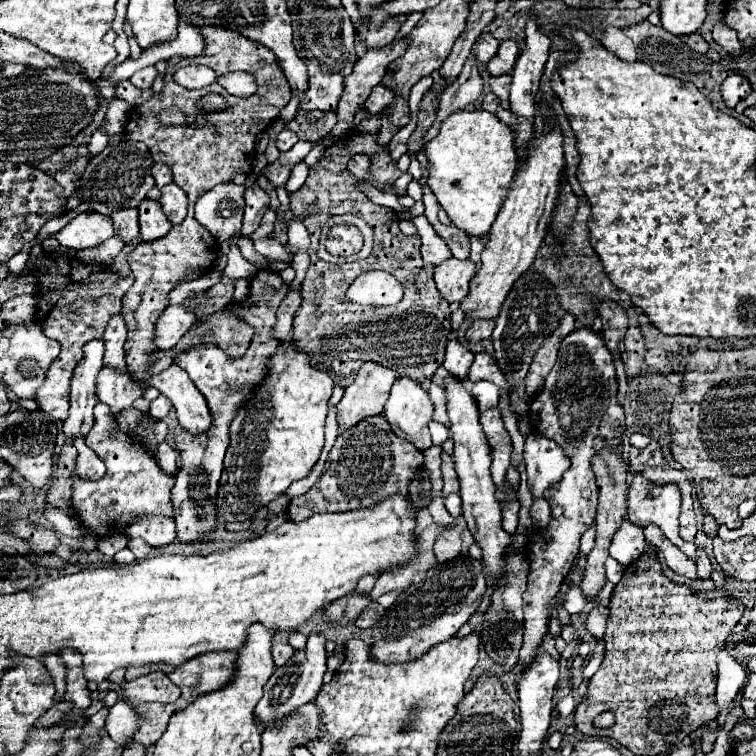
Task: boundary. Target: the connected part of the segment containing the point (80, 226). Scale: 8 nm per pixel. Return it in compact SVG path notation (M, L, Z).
M92 212L92 214L78 214L74 220L70 220L56 234L56 240L66 248L84 250L94 248L112 236L114 236L112 220L108 216Z

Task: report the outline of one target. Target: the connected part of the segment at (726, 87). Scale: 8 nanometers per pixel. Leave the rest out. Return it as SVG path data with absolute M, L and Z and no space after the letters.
M730 72L728 78L722 82L722 102L728 106L728 108L734 108L740 100L744 100L752 88L748 84L748 80L742 76L742 74L736 74L736 72Z

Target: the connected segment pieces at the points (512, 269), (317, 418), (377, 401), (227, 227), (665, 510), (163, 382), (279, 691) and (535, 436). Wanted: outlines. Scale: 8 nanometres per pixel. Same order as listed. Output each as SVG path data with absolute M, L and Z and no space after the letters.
M552 128L548 134L540 132L532 140L528 148L528 158L516 172L508 198L504 200L498 218L490 228L488 242L482 252L482 266L470 282L470 292L460 302L460 310L466 314L466 318L496 318L502 302L514 286L514 280L518 280L518 276L522 276L522 272L526 272L532 266L536 252L546 236L550 214L558 198L558 182L562 168L562 130Z
M282 342L278 348L278 354L270 358L272 368L268 378L254 390L252 400L238 412L234 422L230 424L230 446L224 458L224 470L218 484L216 494L216 514L224 522L244 522L252 520L252 516L268 506L274 498L284 494L292 482L306 478L324 446L324 422L328 416L328 400L332 396L334 380L328 372L320 372L314 366L310 366L308 354L298 352L292 348L292 344Z
M364 364L356 374L354 384L346 388L336 406L340 430L352 428L370 416L384 414L394 380L396 376L390 368L384 368L382 364Z
M234 182L220 184L218 188L212 188L202 196L202 200L196 202L196 220L218 240L226 242L228 238L240 234L242 228L242 214L244 214L244 186L238 186Z
M634 474L632 486L630 486L630 494L628 494L628 520L640 528L646 528L648 524L656 524L664 536L678 546L688 558L696 560L696 546L692 542L684 542L678 536L678 514L680 514L680 492L676 488L676 484L668 484L668 486L656 486L652 482L648 482L642 474Z
M176 364L168 366L160 374L150 378L150 386L158 388L174 404L178 422L190 434L202 434L210 428L212 416L206 408L206 400L194 386L190 376Z
M312 634L308 636L308 646L302 652L296 652L292 656L292 664L286 664L282 668L276 668L274 674L270 676L270 680L264 686L264 696L258 702L258 706L254 708L254 718L258 720L260 726L272 726L278 720L282 720L284 716L290 716L296 708L310 704L316 700L320 688L322 688L322 678L326 672L326 650L324 650L326 638L320 634Z
M530 432L526 436L526 444L524 444L524 460L526 460L526 472L528 472L528 486L532 488L532 494L538 498L542 496L542 492L550 486L556 484L562 474L570 468L570 460L564 456L562 448L558 448L558 444L554 444L554 440L546 438L540 432Z

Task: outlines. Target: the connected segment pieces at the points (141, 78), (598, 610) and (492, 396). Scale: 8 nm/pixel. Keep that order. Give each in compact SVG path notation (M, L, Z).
M148 66L148 68L138 70L138 72L130 78L130 82L132 82L136 88L144 90L144 88L152 88L152 82L154 82L154 78L156 78L156 76L158 76L156 68L154 68L154 66Z
M596 606L588 618L586 618L586 630L596 638L600 640L606 632L606 622L608 622L608 616L610 616L610 608L608 606Z
M482 380L482 382L472 386L472 398L476 400L480 412L496 408L498 400L500 400L500 388L496 384L490 384L490 382Z

